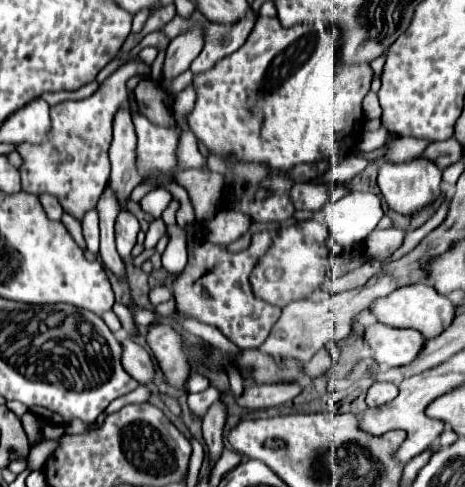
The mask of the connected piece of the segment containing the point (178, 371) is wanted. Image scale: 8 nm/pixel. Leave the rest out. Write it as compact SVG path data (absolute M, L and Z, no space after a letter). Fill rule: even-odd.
M157 325L157 327L149 329L147 341L149 341L153 357L157 359L167 381L175 387L185 385L185 381L189 377L189 361L185 357L179 333L173 327Z

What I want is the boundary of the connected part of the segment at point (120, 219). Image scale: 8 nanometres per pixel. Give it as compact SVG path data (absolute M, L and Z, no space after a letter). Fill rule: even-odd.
M121 211L121 215L117 215L115 221L115 239L117 239L117 251L125 261L131 259L137 233L139 233L137 219L129 211Z

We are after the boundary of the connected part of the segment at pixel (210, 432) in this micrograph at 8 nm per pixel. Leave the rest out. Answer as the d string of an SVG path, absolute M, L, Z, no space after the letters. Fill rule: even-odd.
M217 401L203 417L203 439L209 449L209 467L215 467L215 463L221 459L223 425L225 425L225 407L221 401Z

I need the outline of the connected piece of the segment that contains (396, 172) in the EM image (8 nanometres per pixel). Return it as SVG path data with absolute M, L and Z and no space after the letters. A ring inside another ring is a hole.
M413 159L413 161L405 161L399 165L391 165L385 163L379 167L379 177L377 177L379 189L385 197L385 201L389 203L389 207L401 215L415 215L417 211L429 207L431 203L435 203L441 197L441 171L437 169L435 163L427 161L427 159Z

